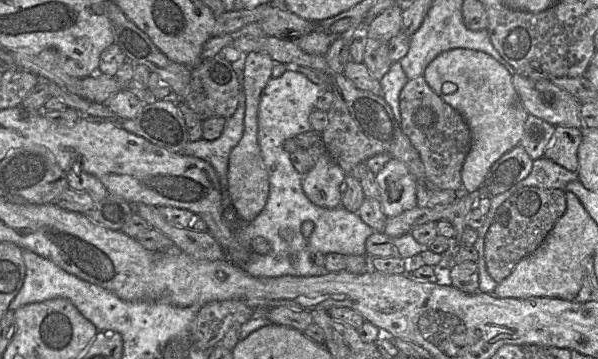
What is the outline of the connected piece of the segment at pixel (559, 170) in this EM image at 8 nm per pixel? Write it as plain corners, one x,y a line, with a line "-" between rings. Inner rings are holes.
539,158
533,161
530,174
516,183
509,190
491,198
490,209
484,224
476,229
478,233
474,248
478,252
478,258
483,258
482,242
487,233
497,208
511,195
523,187
534,186
541,189
556,188
566,191
566,185
578,179
576,171
569,171
548,158

